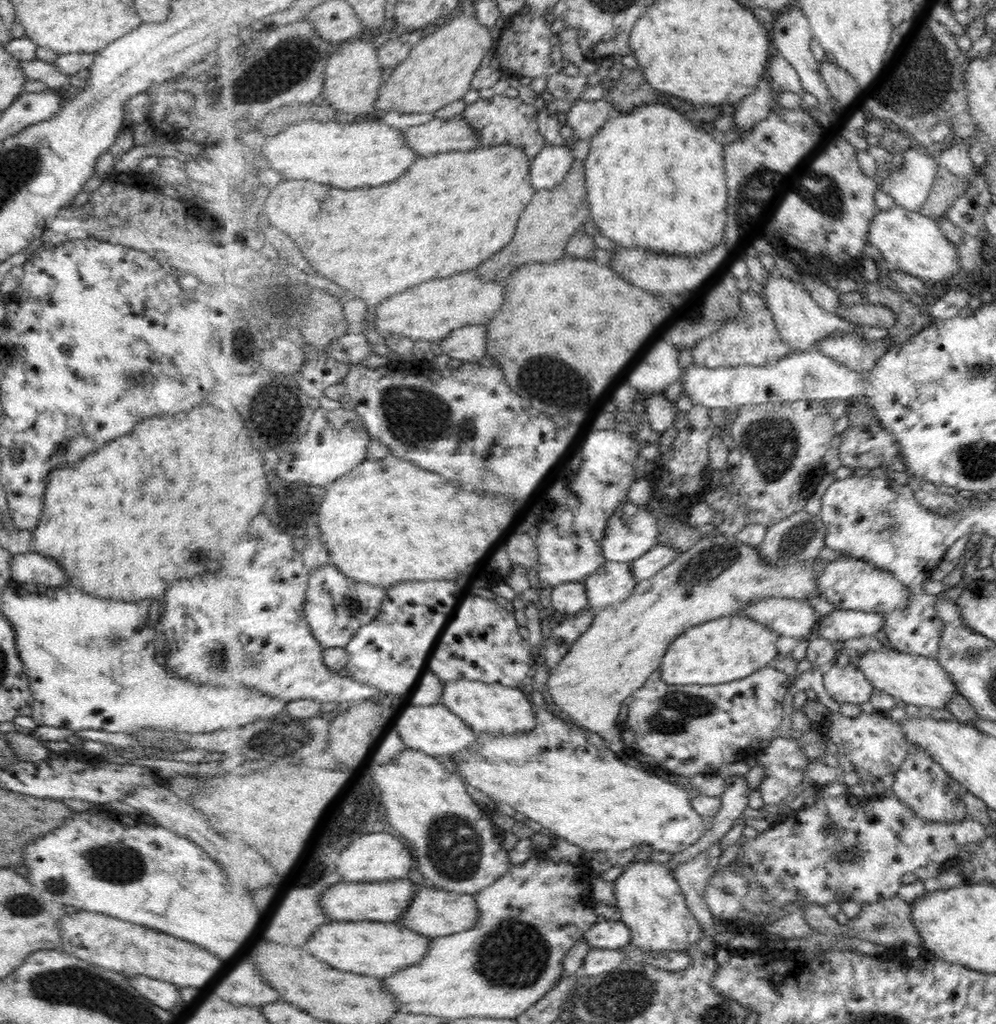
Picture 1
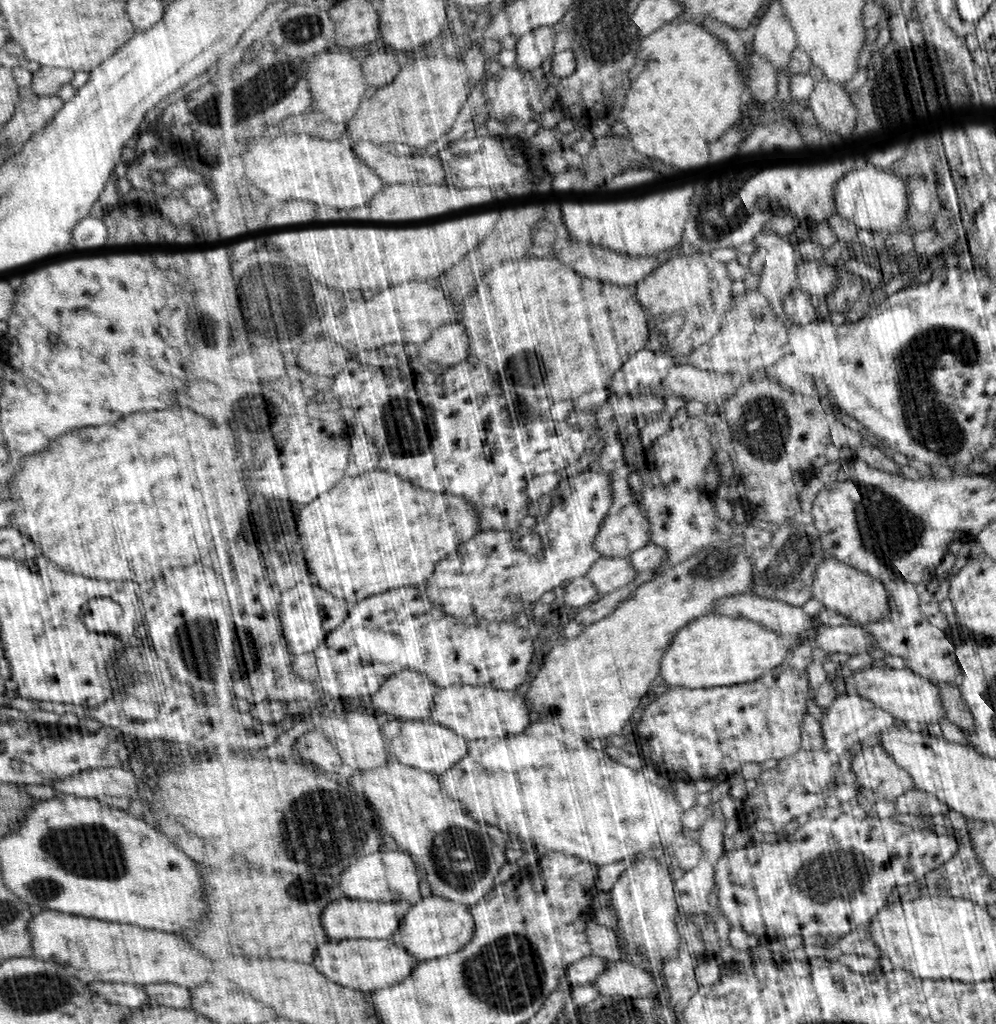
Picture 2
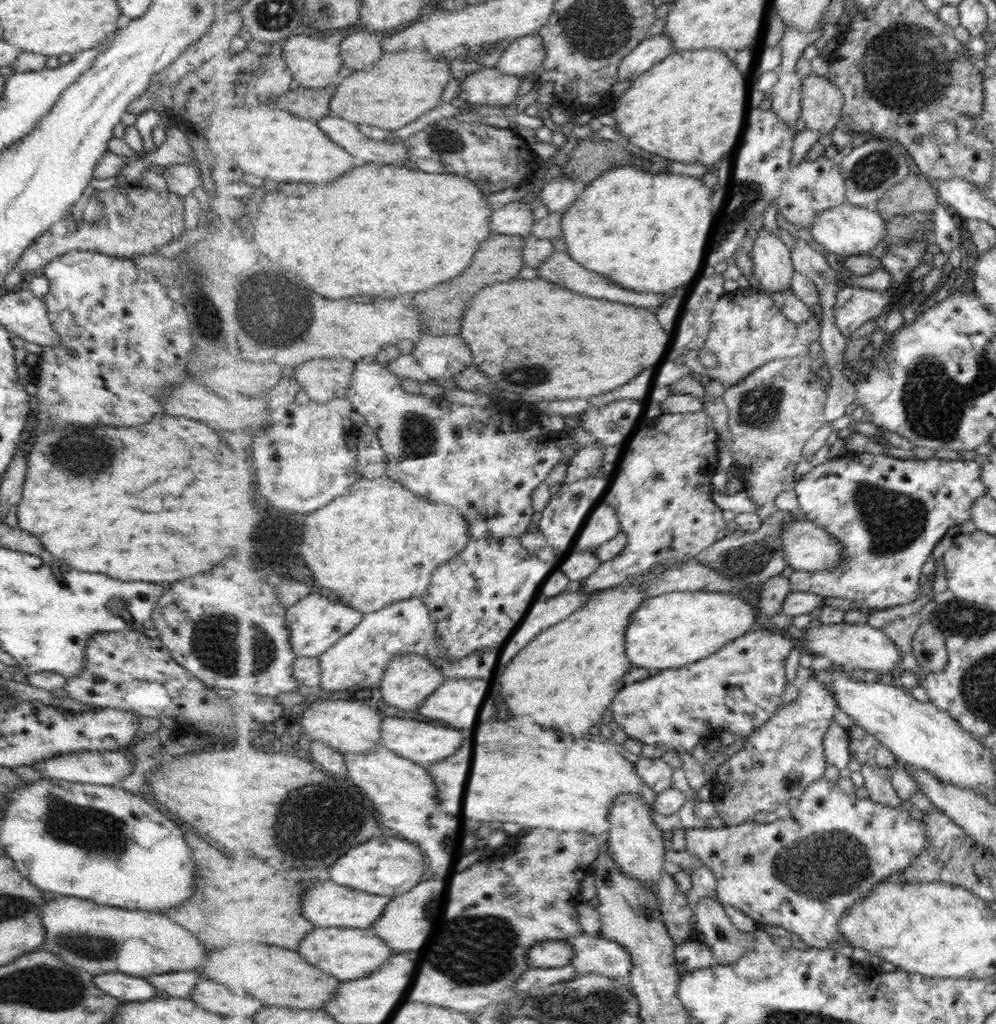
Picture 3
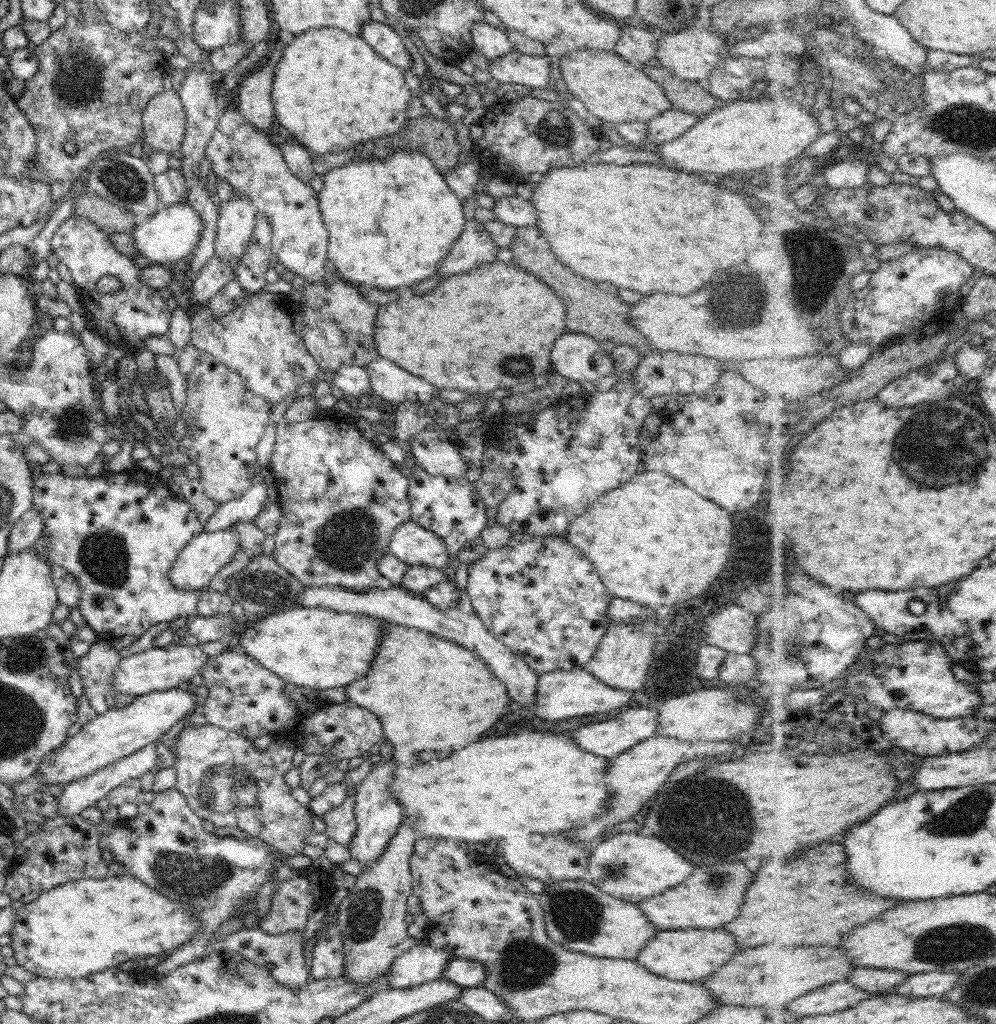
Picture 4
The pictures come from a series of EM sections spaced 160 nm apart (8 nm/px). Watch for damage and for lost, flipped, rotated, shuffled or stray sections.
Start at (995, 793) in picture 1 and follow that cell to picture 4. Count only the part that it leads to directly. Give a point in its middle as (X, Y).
(114, 733)

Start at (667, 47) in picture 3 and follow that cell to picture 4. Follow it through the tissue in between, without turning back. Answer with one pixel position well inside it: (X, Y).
(382, 39)

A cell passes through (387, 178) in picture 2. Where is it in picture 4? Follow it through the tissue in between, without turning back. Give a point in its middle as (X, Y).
(670, 124)

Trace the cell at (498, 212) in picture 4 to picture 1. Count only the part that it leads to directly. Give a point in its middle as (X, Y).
(551, 167)

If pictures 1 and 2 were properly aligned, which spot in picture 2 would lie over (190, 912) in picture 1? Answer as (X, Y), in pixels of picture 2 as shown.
(176, 911)

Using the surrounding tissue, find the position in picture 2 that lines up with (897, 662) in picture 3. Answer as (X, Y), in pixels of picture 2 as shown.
(912, 701)

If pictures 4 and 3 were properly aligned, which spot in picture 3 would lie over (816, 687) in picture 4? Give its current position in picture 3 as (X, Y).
(204, 683)

